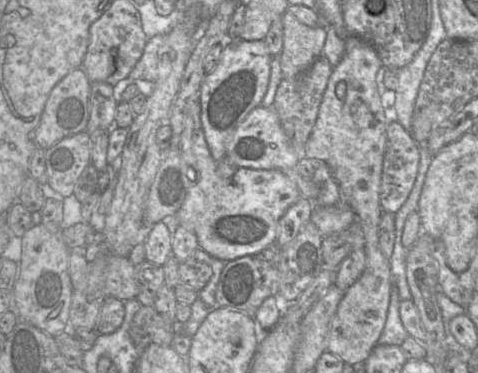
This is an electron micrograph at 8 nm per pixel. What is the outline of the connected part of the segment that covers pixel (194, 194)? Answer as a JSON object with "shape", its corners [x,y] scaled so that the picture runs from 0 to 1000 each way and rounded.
{"shape":[[[416,271],[408,273],[393,300],[379,362],[377,405],[389,437],[408,453],[408,477],[400,485],[385,544],[368,571],[366,587],[370,603],[385,606],[410,630],[416,665],[448,692],[479,702],[542,678],[579,646],[586,587],[632,528],[615,485],[586,456],[515,448],[500,448],[479,480],[462,477],[454,464],[456,437],[444,421],[429,373]]]}

